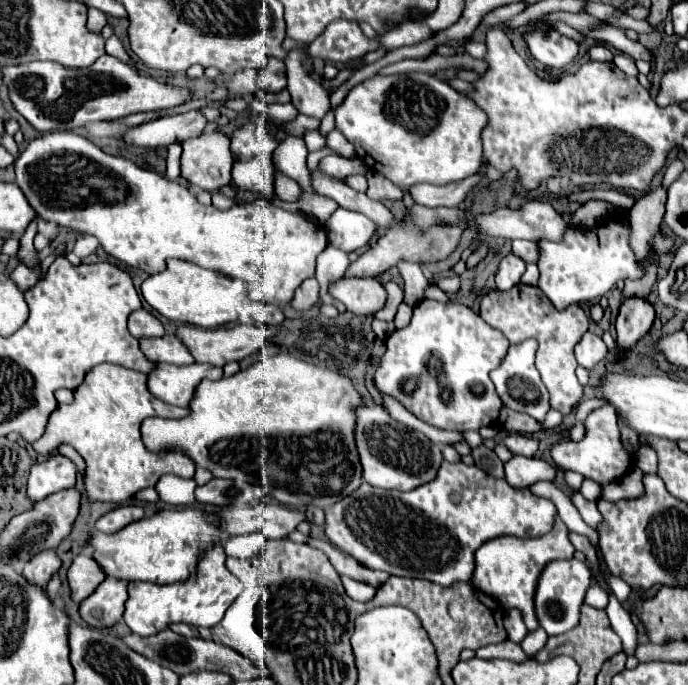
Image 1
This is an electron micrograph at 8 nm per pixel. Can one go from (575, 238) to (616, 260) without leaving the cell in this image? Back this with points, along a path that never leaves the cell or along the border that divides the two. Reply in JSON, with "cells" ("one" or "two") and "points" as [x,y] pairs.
{"cells":"one","points":[[580,255]]}

